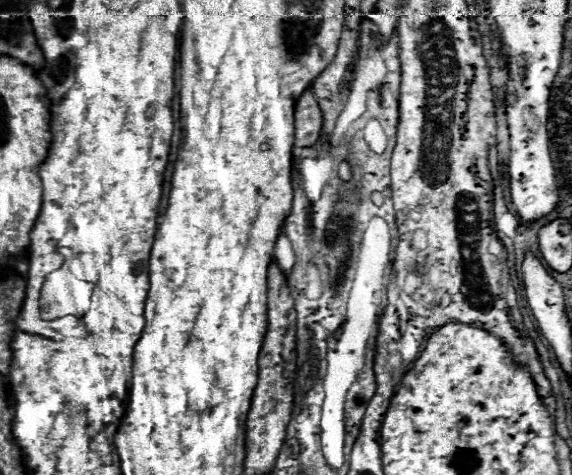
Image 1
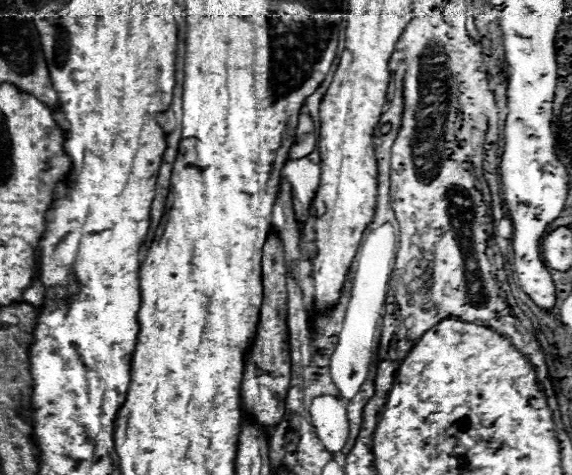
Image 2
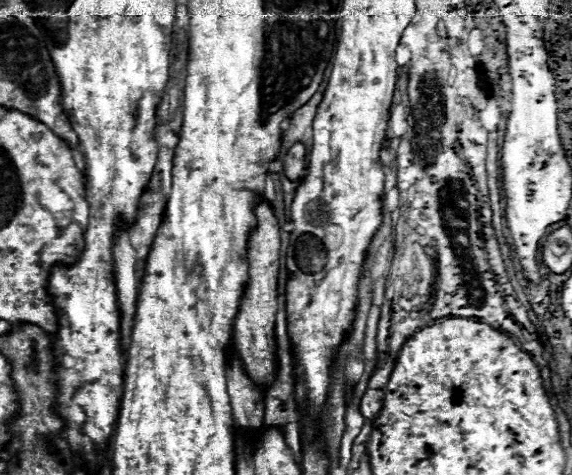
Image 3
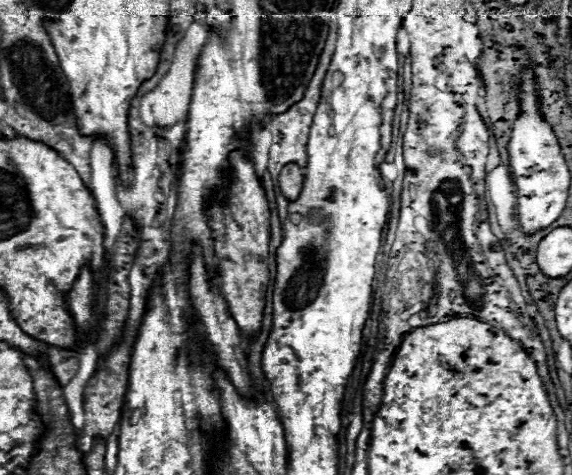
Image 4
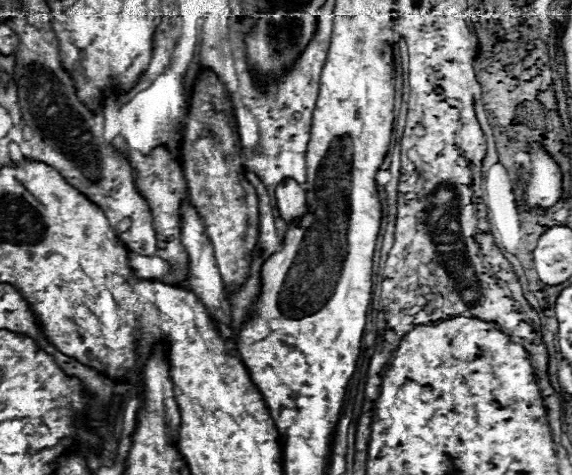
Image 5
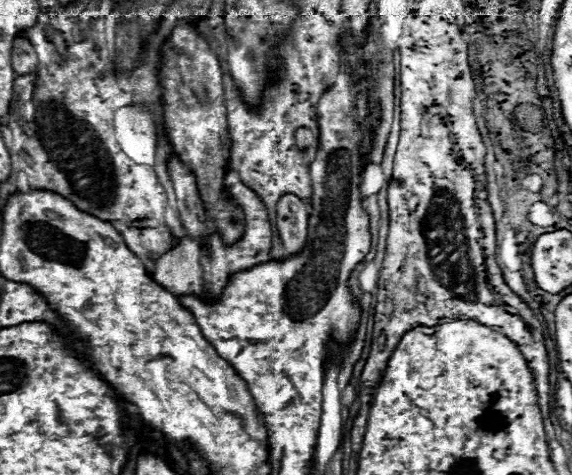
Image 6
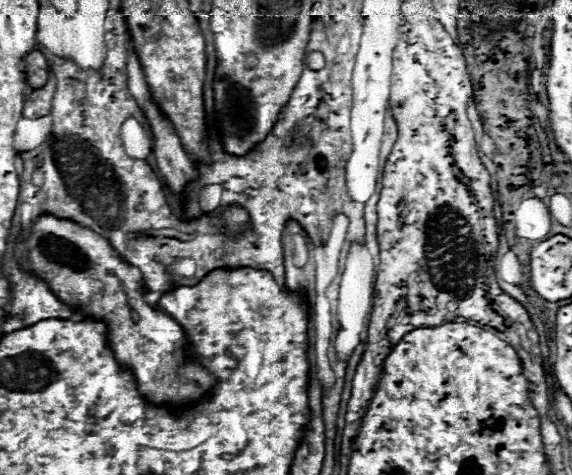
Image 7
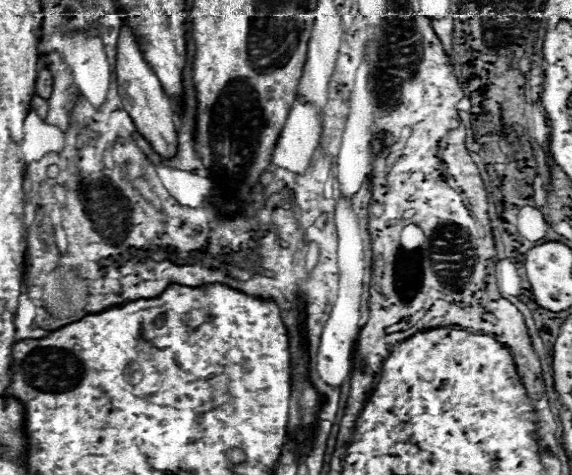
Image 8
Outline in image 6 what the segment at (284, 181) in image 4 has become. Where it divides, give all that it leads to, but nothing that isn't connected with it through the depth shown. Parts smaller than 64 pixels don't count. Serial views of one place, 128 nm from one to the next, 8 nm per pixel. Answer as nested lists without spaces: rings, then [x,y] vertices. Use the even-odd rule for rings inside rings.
[[[284,194],[276,206],[276,226],[286,252],[298,252],[304,246],[308,234],[308,204],[296,194]]]

